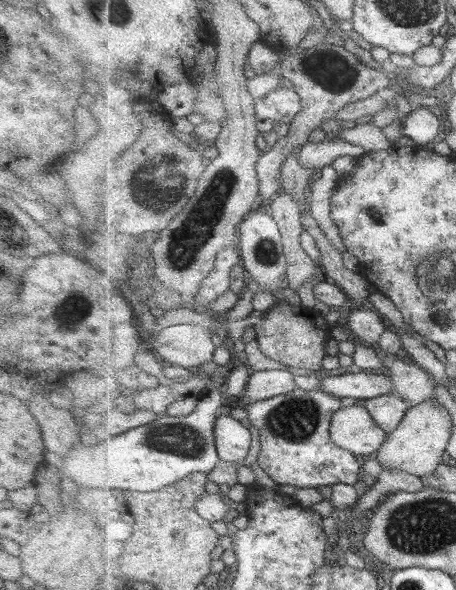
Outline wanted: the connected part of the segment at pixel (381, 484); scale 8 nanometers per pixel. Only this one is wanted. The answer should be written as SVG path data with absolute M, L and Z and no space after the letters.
M384 468L371 489L363 493L363 499L367 497L369 505L379 505L379 499L386 493L395 494L398 491L417 493L423 488L425 485L419 476L399 469Z

